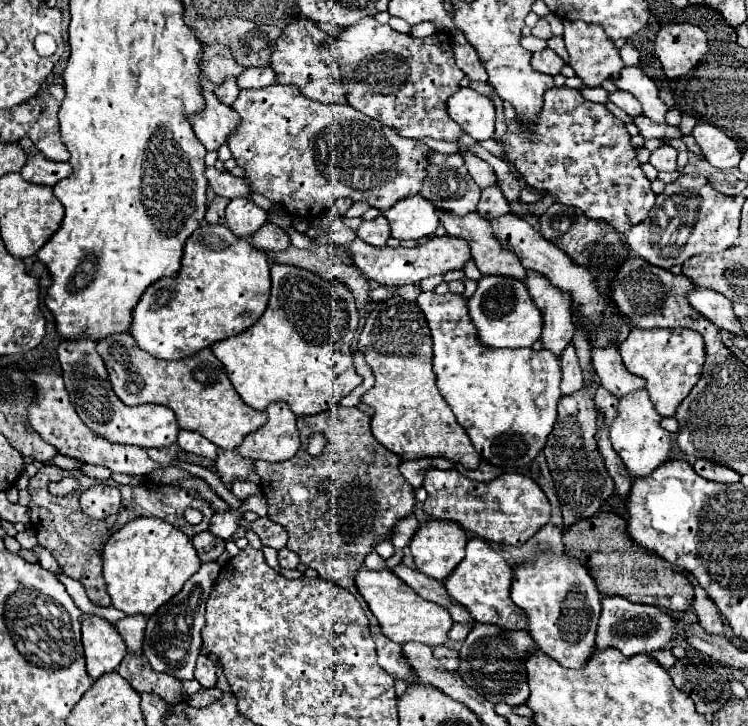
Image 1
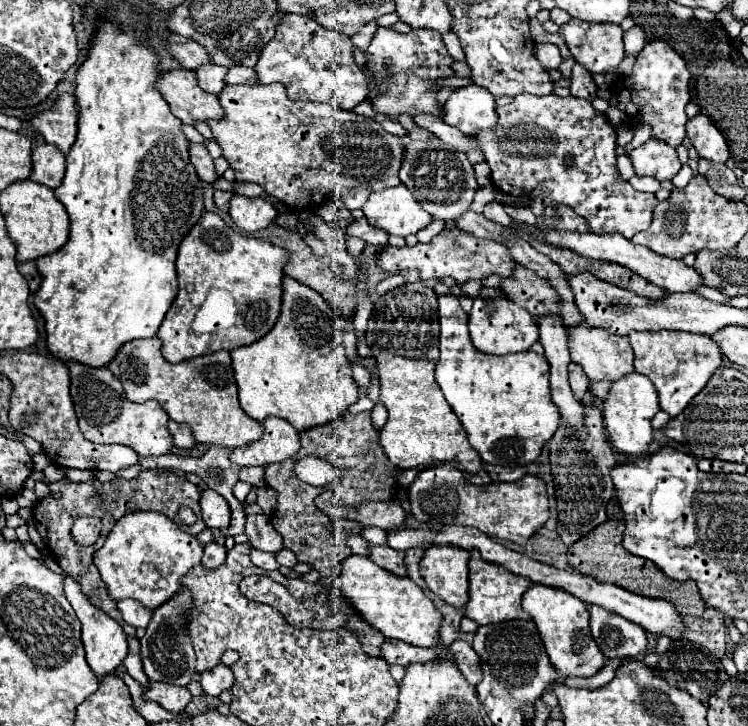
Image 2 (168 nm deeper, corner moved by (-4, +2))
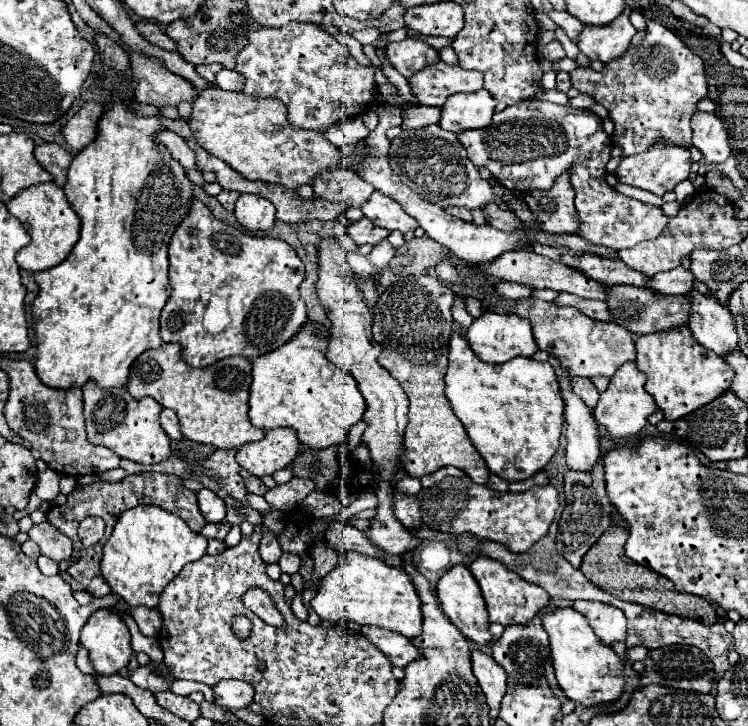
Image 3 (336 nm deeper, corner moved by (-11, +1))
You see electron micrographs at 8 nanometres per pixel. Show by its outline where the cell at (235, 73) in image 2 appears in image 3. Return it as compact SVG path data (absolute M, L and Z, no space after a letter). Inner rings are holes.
M222 69L216 79L214 79L216 87L224 89L224 91L242 91L244 87L244 77L232 69Z

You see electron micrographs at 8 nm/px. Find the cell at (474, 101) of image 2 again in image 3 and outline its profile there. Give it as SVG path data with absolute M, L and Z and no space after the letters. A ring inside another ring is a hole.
M480 89L468 95L452 95L452 99L448 99L448 103L444 103L440 109L442 115L438 125L446 131L460 133L466 129L486 127L494 115L496 101L492 95L488 95L486 89Z

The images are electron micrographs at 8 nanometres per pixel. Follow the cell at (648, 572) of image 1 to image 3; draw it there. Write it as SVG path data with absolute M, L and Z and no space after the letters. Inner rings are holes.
M612 527L610 531L606 531L596 541L596 545L584 555L584 561L582 561L582 567L580 567L584 577L588 577L596 587L600 587L600 589L624 599L624 601L632 601L632 603L638 603L638 605L652 607L656 611L666 611L666 613L672 613L672 615L688 617L688 619L700 621L704 625L712 625L712 623L718 621L716 609L706 599L700 599L698 595L690 595L690 593L678 593L666 577L658 575L656 571L652 571L648 567L642 567L642 565L630 561L624 555L626 539L628 539L628 531L622 529L622 527Z

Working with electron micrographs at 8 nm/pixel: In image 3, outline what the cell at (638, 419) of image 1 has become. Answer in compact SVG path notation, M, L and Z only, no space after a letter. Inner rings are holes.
M628 361L616 371L616 375L610 377L608 389L600 393L600 401L594 409L594 419L598 425L604 425L612 437L626 439L626 437L638 435L644 429L648 415L656 411L656 403L652 395L644 389L644 383L646 383L644 373L636 367L634 361Z

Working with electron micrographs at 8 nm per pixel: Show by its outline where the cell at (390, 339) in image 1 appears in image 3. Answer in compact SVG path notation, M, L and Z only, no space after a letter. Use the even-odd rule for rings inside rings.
M414 275L414 277L400 277L394 285L390 285L376 301L374 305L374 339L382 345L382 353L378 357L378 363L388 369L388 373L402 385L410 399L410 411L408 411L408 427L404 433L404 457L402 465L410 477L422 477L432 471L438 471L440 467L452 465L458 469L464 469L466 475L480 485L488 483L490 471L480 457L480 453L470 443L466 429L462 427L460 419L454 415L446 395L444 395L444 373L448 367L448 343L452 335L452 303L454 293L448 285L438 281L430 275Z

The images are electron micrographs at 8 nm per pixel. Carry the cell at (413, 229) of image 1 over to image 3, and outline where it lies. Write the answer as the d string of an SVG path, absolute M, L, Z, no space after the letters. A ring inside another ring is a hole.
M374 191L370 195L370 199L362 205L362 213L378 227L384 227L388 231L400 231L400 233L406 233L406 231L414 231L418 227L416 219L412 219L400 203L396 203L394 199L386 197L384 193L380 191Z

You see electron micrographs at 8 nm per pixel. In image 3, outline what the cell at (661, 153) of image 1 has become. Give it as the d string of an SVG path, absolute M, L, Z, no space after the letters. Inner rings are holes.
M656 143L656 147L650 147L648 153L638 153L632 157L624 157L620 165L616 167L614 175L620 183L646 189L654 195L664 195L666 191L672 191L680 181L688 179L690 175L690 151L688 147L674 147L674 143Z

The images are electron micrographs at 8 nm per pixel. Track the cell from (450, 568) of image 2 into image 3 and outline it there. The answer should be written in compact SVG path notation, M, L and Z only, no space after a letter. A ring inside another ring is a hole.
M454 565L450 571L446 571L438 585L436 585L436 593L438 593L438 601L442 611L448 615L448 619L462 631L462 635L470 641L474 641L476 645L486 645L492 641L492 633L490 633L490 621L488 621L488 611L486 611L486 603L482 597L482 591L476 583L476 579L472 577L472 573L468 571L468 567L464 565Z

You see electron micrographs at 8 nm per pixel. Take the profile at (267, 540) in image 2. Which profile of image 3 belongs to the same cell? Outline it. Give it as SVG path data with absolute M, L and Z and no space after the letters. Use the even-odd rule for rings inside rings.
M270 531L260 541L260 555L262 555L264 563L278 563L280 555L282 555L282 547L280 547L278 539Z

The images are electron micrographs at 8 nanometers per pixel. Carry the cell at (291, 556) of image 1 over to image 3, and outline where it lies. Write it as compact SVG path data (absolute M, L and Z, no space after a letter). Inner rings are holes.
M284 553L278 565L280 565L280 569L284 573L290 573L292 575L292 573L296 573L300 569L300 557L298 555L292 555L292 553Z

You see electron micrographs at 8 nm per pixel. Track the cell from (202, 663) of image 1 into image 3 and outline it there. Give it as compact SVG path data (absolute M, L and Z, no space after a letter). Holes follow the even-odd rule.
M220 681L214 693L216 703L224 709L246 709L254 699L252 685L246 681Z

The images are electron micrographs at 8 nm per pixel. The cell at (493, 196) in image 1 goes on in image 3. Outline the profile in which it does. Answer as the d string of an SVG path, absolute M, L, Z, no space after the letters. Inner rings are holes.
M488 203L482 207L486 223L500 229L500 231L516 231L516 227L522 223L512 211L500 209L496 203Z

